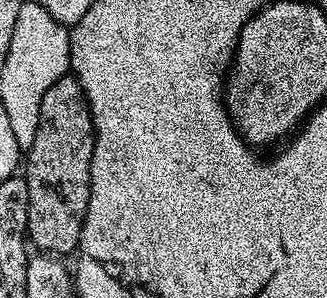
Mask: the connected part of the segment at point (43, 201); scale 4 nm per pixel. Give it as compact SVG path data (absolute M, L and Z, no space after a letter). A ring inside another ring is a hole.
M62 75L47 87L47 95L43 95L43 103L39 103L33 146L27 150L23 161L29 196L27 237L32 248L34 245L37 248L34 250L42 254L72 254L81 244L89 202L91 155L95 147L93 134L93 117L83 87L76 76Z

